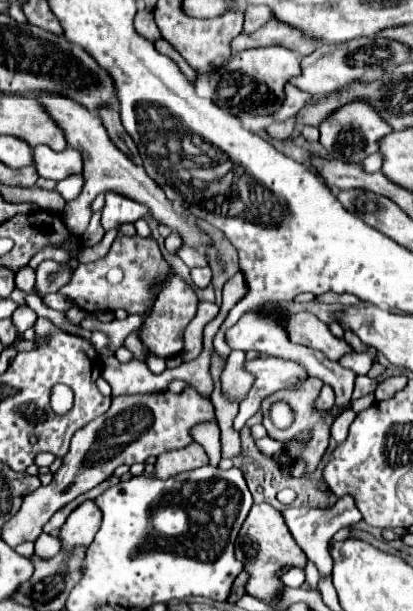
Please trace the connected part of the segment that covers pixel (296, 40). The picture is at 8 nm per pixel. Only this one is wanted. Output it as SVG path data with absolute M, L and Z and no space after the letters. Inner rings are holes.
M269 20L253 34L241 32L237 38L231 40L231 52L241 52L247 48L259 48L259 46L283 46L299 54L309 54L319 44L307 42L307 38L299 34L299 30L291 30L291 26L283 26L281 22L275 22L275 20Z

